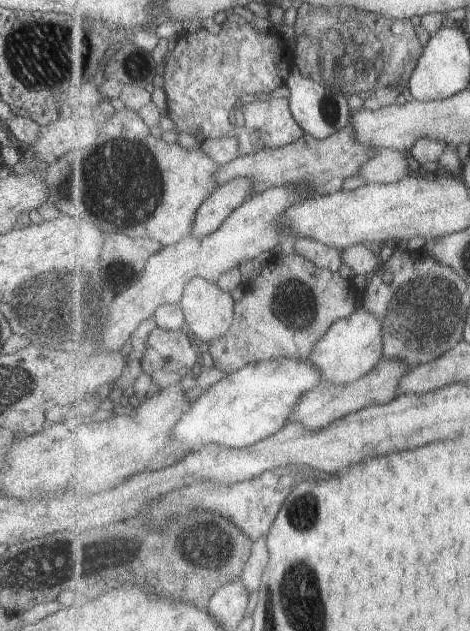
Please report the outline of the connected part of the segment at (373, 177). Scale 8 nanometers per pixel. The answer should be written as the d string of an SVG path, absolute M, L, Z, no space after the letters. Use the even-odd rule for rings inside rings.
M382 149L380 156L364 166L361 175L367 183L394 183L410 176L410 151Z

